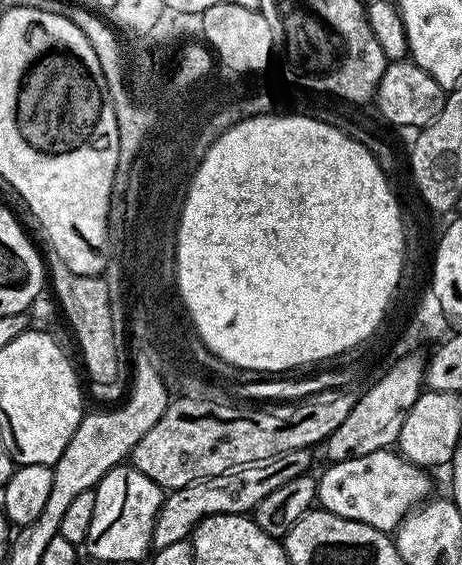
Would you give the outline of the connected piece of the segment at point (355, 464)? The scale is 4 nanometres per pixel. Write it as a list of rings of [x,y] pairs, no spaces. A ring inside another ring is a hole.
[[[393,449],[356,455],[338,463],[329,463],[326,471],[317,479],[317,503],[320,510],[330,511],[339,517],[347,517],[351,521],[359,521],[363,525],[371,525],[375,529],[386,533],[396,532],[397,527],[414,507],[426,502],[430,498],[429,475],[424,467],[416,467]]]

